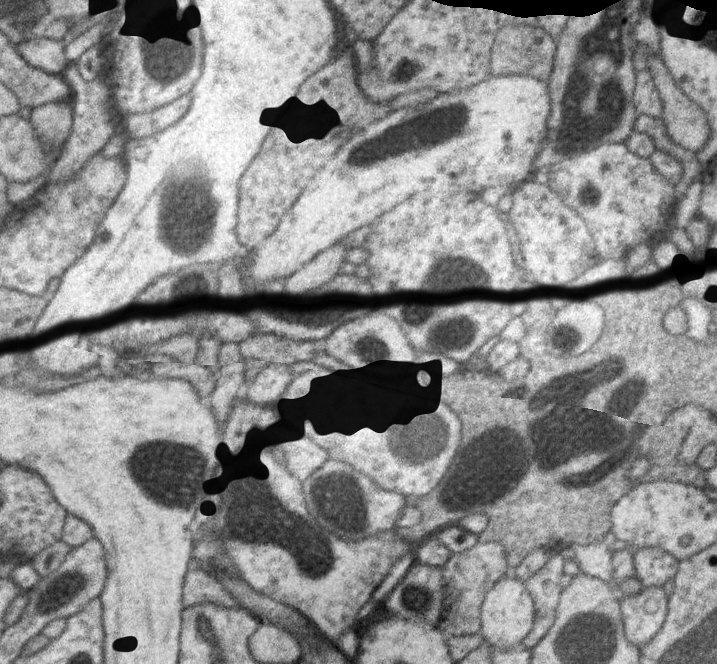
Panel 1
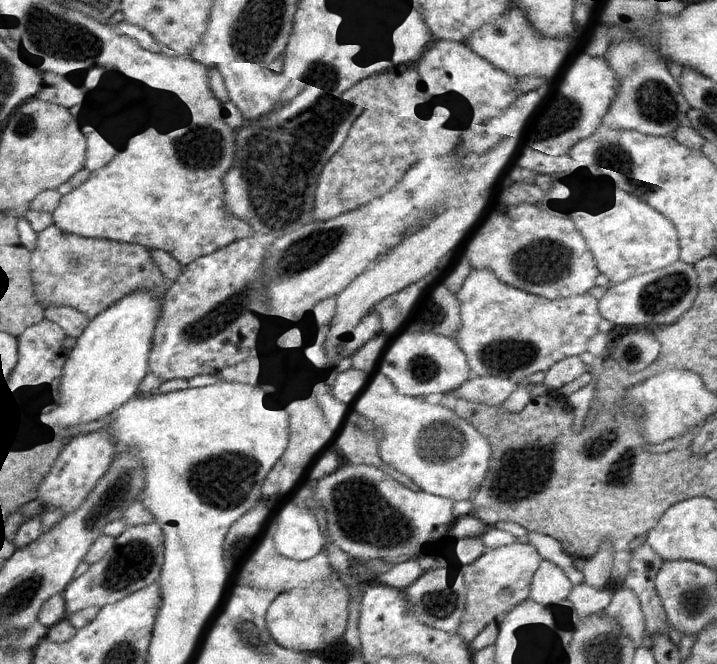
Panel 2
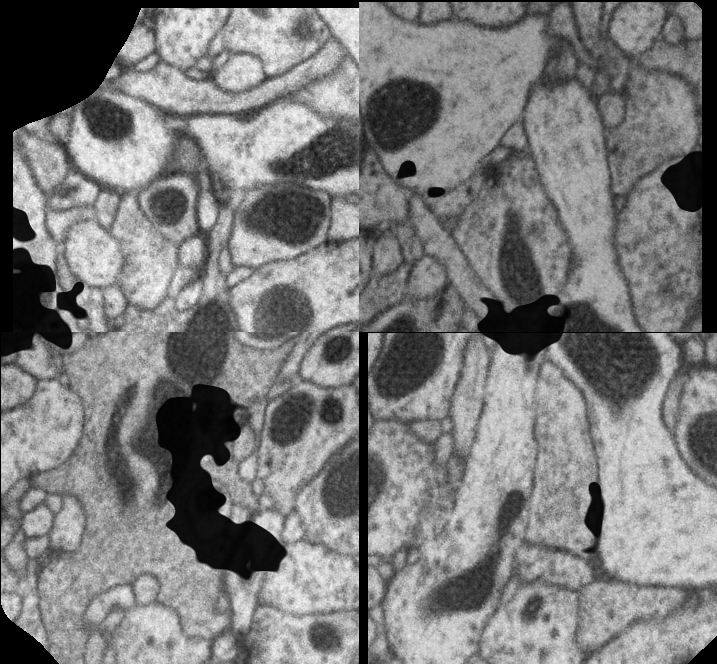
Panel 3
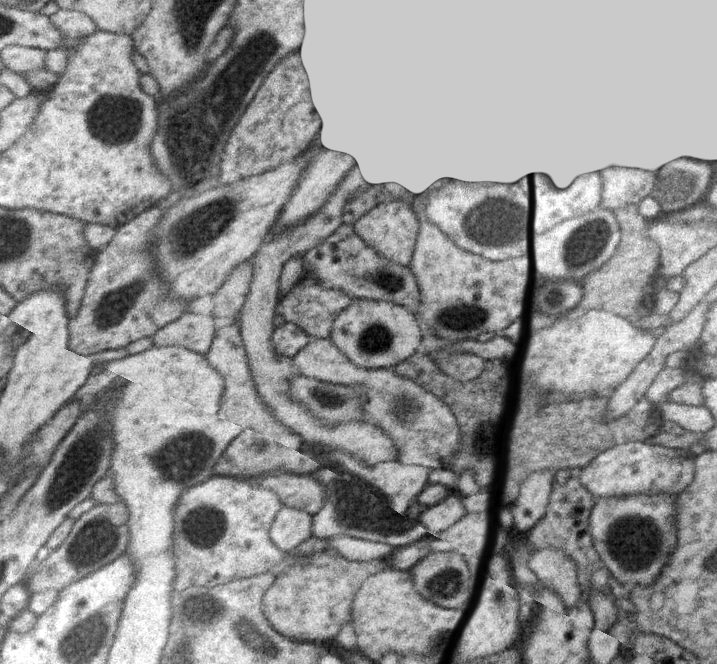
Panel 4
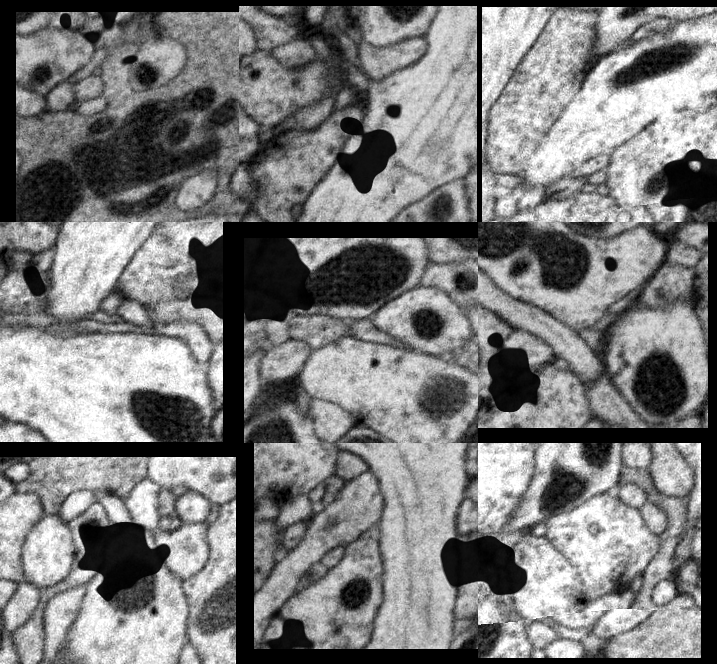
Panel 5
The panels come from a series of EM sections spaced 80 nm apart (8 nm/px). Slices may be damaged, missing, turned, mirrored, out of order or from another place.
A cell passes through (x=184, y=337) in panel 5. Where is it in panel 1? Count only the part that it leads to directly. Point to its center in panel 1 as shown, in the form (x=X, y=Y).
(x=204, y=380)

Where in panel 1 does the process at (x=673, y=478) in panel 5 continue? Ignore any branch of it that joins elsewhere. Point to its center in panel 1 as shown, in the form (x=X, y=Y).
(x=685, y=122)

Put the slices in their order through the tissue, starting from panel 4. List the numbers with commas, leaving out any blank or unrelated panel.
4, 2, 3, 1, 5

